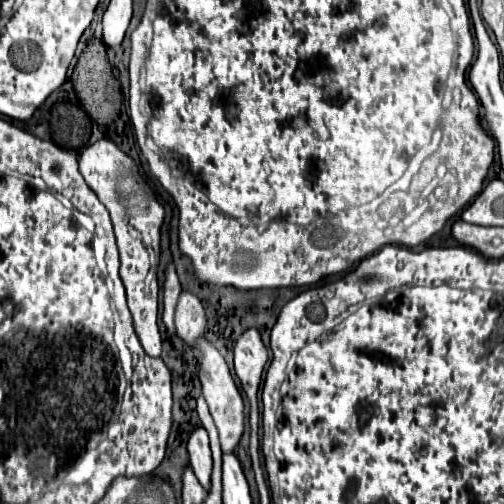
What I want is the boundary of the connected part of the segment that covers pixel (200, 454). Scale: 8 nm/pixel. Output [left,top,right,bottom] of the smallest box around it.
[188,426,212,488]

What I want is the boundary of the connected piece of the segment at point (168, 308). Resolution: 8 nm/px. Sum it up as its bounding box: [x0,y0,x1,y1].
[162,262,182,332]

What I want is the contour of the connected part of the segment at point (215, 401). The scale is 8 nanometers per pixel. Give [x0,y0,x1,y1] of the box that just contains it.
[194,336,244,452]

